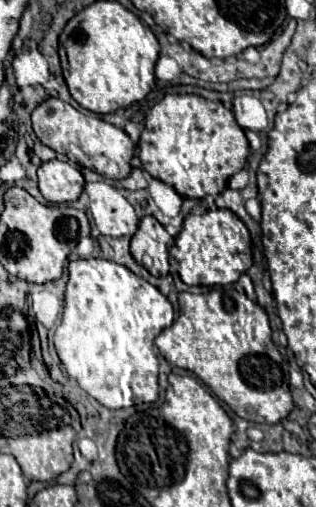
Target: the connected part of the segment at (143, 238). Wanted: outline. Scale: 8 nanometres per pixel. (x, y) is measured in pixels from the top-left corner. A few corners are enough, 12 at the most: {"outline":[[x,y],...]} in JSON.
{"outline":[[153,216],[131,238],[139,264],[153,276],[167,276],[173,238]]}

